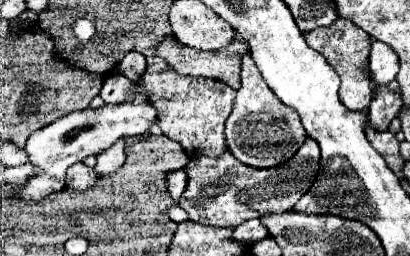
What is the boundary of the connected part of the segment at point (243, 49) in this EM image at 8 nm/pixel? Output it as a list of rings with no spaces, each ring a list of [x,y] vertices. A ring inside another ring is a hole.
[[[165,38],[157,48],[157,56],[167,60],[175,72],[183,76],[205,76],[221,80],[223,84],[237,90],[241,86],[241,56],[249,52],[247,44],[233,40],[227,48],[215,52],[201,52],[183,44],[177,44],[173,38]]]

